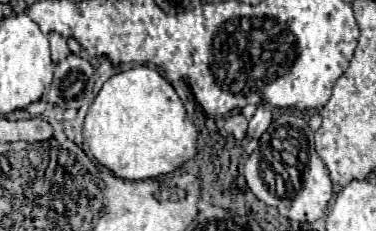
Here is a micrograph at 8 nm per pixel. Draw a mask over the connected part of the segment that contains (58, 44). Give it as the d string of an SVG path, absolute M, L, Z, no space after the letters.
M49 33L49 43L51 43L51 59L53 59L53 63L59 63L61 59L65 59L71 53L69 47L67 47L67 41L57 33Z

